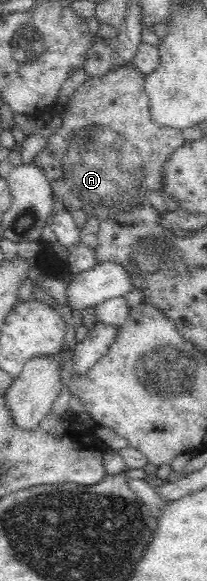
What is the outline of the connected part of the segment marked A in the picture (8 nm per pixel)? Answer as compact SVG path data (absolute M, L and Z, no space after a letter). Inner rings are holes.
M123 65L123 67L117 67L117 69L112 68L105 76L89 76L86 80L78 87L78 89L73 93L73 95L67 101L67 111L63 117L62 125L57 128L52 135L46 138L46 147L43 151L40 151L34 158L35 166L39 164L45 172L45 177L51 185L51 190L56 195L61 195L63 205L65 205L65 210L70 207L74 209L82 209L86 211L88 216L95 216L99 218L102 222L111 216L117 215L117 212L130 210L137 204L147 202L145 194L148 191L162 192L163 186L161 186L161 176L162 165L169 159L173 152L183 145L186 140L181 135L177 128L169 128L167 126L162 126L157 124L157 122L151 121L151 115L148 110L148 97L145 93L144 88L145 76L140 71L137 71L132 65Z

